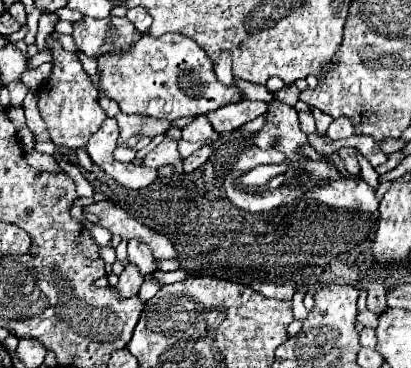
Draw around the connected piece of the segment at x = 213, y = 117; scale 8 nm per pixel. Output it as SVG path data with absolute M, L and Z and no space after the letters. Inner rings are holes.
M238 101L226 107L220 107L218 111L210 111L208 121L218 133L230 133L234 129L240 129L244 123L256 119L258 115L264 115L268 111L268 103L264 101Z

